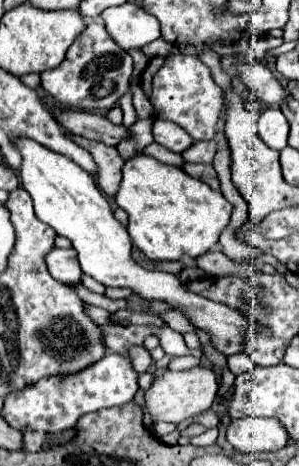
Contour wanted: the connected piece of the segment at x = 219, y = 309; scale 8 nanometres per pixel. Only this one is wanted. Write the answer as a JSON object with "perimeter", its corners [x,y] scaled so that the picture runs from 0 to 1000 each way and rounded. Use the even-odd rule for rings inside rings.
{"perimeter":[[[57,298],[57,315],[77,337],[70,397],[110,427],[124,470],[157,479],[164,487],[184,491],[191,504],[211,504],[244,521],[251,539],[264,543],[271,582],[284,590],[304,590],[351,616],[425,616],[472,642],[545,646],[585,667],[605,667],[659,710],[686,710],[699,719],[712,749],[746,758],[753,766],[819,758],[826,719],[846,706],[880,706],[873,697],[853,697],[799,663],[639,629],[599,603],[599,594],[572,586],[492,582],[472,569],[458,569],[438,552],[438,534],[431,534],[438,509],[425,487],[378,466],[378,448],[358,423],[284,363],[271,363],[231,337],[177,328],[171,320],[151,320],[144,311],[104,298]]]}

